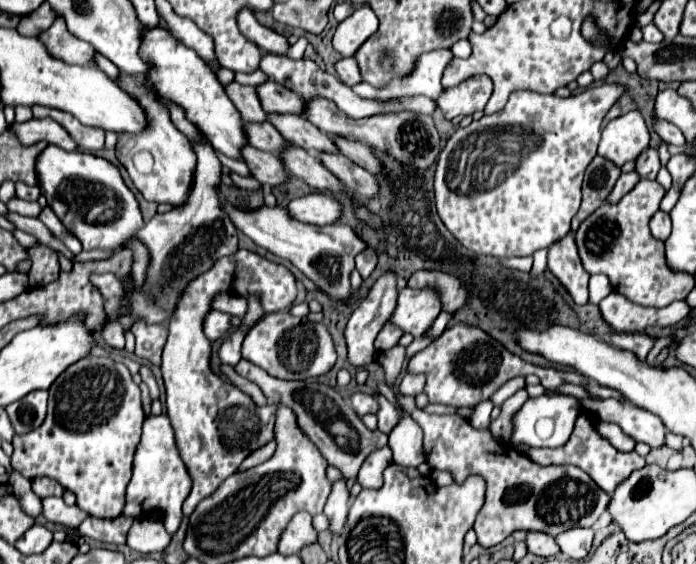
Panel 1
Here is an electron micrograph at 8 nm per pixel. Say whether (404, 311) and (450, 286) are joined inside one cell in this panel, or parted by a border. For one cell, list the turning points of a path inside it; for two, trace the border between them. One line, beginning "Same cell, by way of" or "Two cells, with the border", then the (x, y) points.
Two cells, with the border (407, 287), (414, 288), (417, 290), (430, 288), (432, 291), (435, 291), (438, 294), (438, 299), (440, 300), (442, 311)

